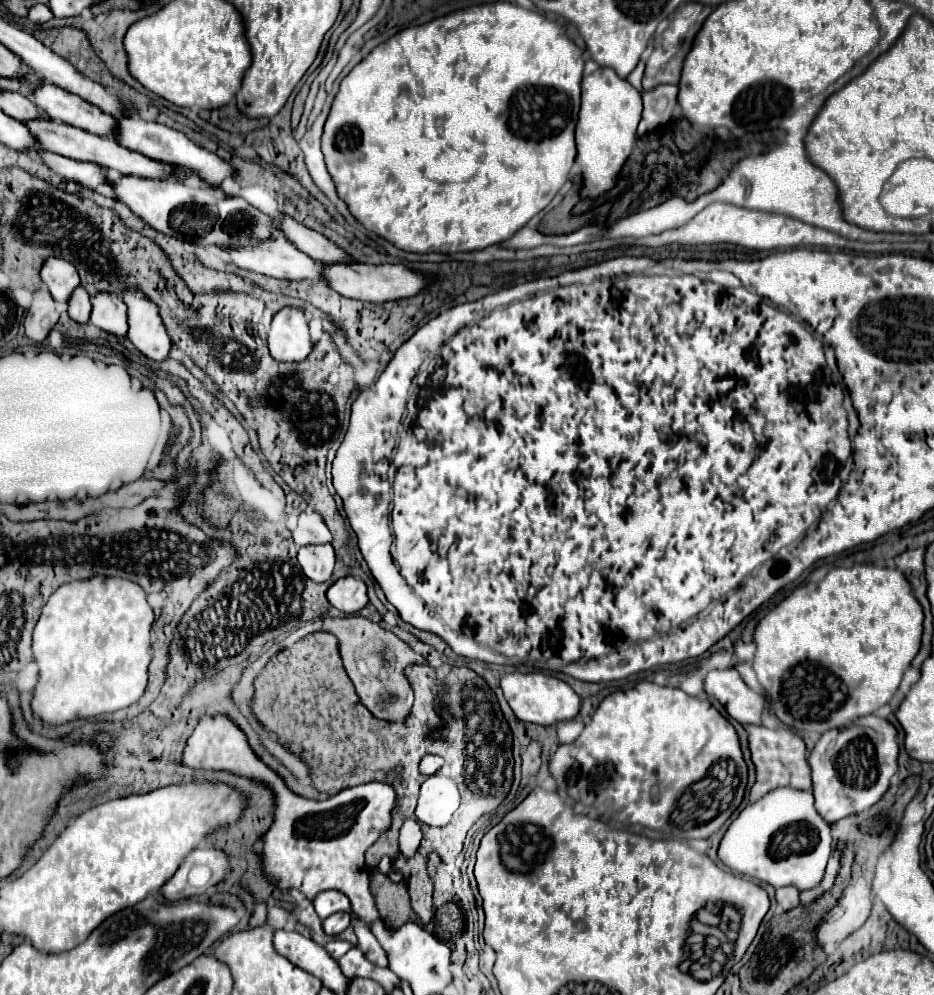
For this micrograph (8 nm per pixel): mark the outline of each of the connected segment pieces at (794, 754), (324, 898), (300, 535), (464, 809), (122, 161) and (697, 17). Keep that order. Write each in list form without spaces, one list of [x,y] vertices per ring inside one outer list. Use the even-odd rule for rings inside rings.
[[[744,725],[748,733],[748,747],[752,755],[752,763],[756,767],[756,781],[750,789],[748,803],[758,801],[766,793],[778,787],[792,787],[792,789],[802,789],[810,791],[812,779],[810,779],[810,767],[806,761],[806,745],[804,741],[794,735],[788,729],[768,729],[764,725]]]
[[[324,891],[320,893],[316,899],[314,899],[314,907],[316,907],[316,913],[320,919],[326,919],[330,917],[332,913],[338,913],[338,911],[346,911],[352,915],[350,911],[350,901],[344,893],[340,891]]]
[[[304,511],[300,517],[298,517],[298,525],[296,529],[292,531],[292,537],[294,537],[294,543],[296,547],[304,547],[304,545],[318,545],[318,543],[330,543],[332,541],[332,535],[324,523],[324,519],[314,513],[314,511]]]
[[[320,631],[272,657],[256,679],[252,711],[284,745],[308,761],[312,783],[318,791],[336,795],[344,787],[354,787],[364,781],[390,781],[396,787],[398,805],[396,811],[392,811],[392,827],[366,851],[366,863],[374,869],[384,855],[398,867],[408,863],[408,871],[404,869],[402,873],[408,877],[404,881],[412,899],[412,909],[426,925],[434,915],[432,883],[426,873],[428,855],[432,851],[460,851],[456,841],[464,841],[468,829],[504,801],[512,785],[514,769],[512,733],[498,707],[494,691],[472,669],[450,665],[442,665],[438,669],[430,665],[410,665],[406,667],[406,677],[416,695],[410,715],[400,723],[374,719],[360,703],[354,685],[342,667],[336,637]],[[462,689],[466,689],[466,707]],[[438,725],[444,725],[448,735],[442,741],[426,739],[428,729]],[[428,753],[446,759],[442,775],[450,775],[450,779],[458,783],[462,803],[454,813],[452,823],[446,827],[422,825],[422,843],[416,855],[406,861],[398,851],[398,829],[404,819],[414,819],[418,789],[422,785],[418,763]]]
[[[50,117],[28,119],[22,125],[28,127],[28,131],[40,143],[42,149],[58,153],[58,155],[64,155],[64,157],[70,157],[70,159],[76,159],[76,161],[98,163],[98,165],[102,165],[108,171],[114,171],[118,175],[136,175],[136,177],[150,177],[150,179],[170,179],[170,171],[174,169],[174,165],[156,163],[154,159],[148,159],[146,155],[140,155],[136,151],[128,151],[126,147],[120,147],[118,143],[114,143],[112,137],[92,135],[92,133],[88,133],[84,129],[76,129],[72,125],[66,125],[66,123],[60,123],[60,121],[52,121]]]
[[[694,1],[678,7],[668,29],[664,29],[660,35],[654,37],[654,51],[646,61],[646,71],[644,71],[644,81],[642,81],[644,91],[652,89],[656,85],[662,85],[662,83],[674,83],[674,85],[678,83],[682,61],[684,61],[686,53],[692,49],[692,41],[710,13],[712,13],[710,5],[702,5],[702,3],[694,3]]]

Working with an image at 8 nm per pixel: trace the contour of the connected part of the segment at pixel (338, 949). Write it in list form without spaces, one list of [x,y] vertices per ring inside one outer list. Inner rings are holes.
[[[332,939],[328,945],[326,945],[326,951],[330,953],[330,957],[334,959],[340,959],[352,945],[348,941],[342,941],[342,939]]]

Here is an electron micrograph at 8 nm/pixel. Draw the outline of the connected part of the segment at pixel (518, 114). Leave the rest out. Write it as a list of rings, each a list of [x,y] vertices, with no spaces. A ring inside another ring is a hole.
[[[496,1],[496,3],[484,3],[484,5],[473,6],[462,9],[444,17],[438,17],[430,23],[424,25],[416,25],[416,27],[408,27],[400,33],[396,33],[394,37],[390,37],[386,43],[378,45],[376,49],[372,49],[372,53],[368,57],[364,57],[340,83],[340,89],[332,101],[326,125],[324,125],[324,133],[322,133],[322,153],[324,153],[324,161],[328,167],[328,173],[332,177],[332,183],[336,187],[338,197],[348,205],[348,211],[358,219],[358,223],[362,223],[368,231],[376,233],[378,237],[390,241],[392,245],[396,245],[398,249],[410,251],[410,253],[464,253],[464,251],[478,251],[478,249],[486,249],[490,245],[498,245],[506,239],[510,239],[520,227],[524,227],[534,215],[538,215],[558,193],[558,189],[568,181],[568,171],[574,163],[574,155],[576,155],[576,145],[574,145],[574,125],[576,125],[576,117],[574,117],[574,107],[576,107],[576,115],[580,109],[580,79],[582,79],[582,71],[584,71],[584,59],[582,59],[582,51],[568,39],[564,27],[560,27],[558,23],[542,17],[540,13],[522,9],[514,3],[508,1]]]

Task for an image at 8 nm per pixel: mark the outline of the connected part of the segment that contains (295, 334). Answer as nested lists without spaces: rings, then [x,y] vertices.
[[[284,307],[282,311],[278,311],[272,319],[272,329],[268,333],[268,347],[270,355],[276,361],[304,361],[312,351],[304,311],[296,307]]]

